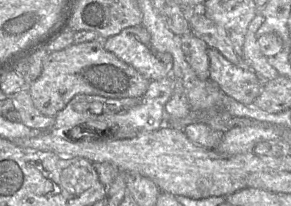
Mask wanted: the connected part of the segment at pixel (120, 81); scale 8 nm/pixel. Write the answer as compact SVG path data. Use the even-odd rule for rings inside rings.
M103 40L72 44L50 53L43 64L41 75L28 86L35 107L45 116L55 117L78 94L105 98L142 96L150 81L135 68L103 48Z

